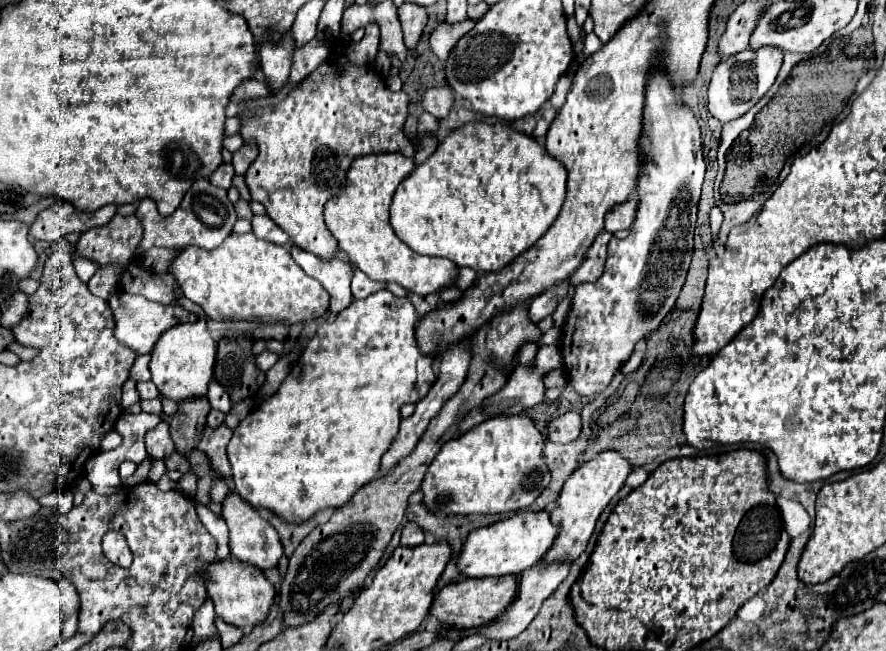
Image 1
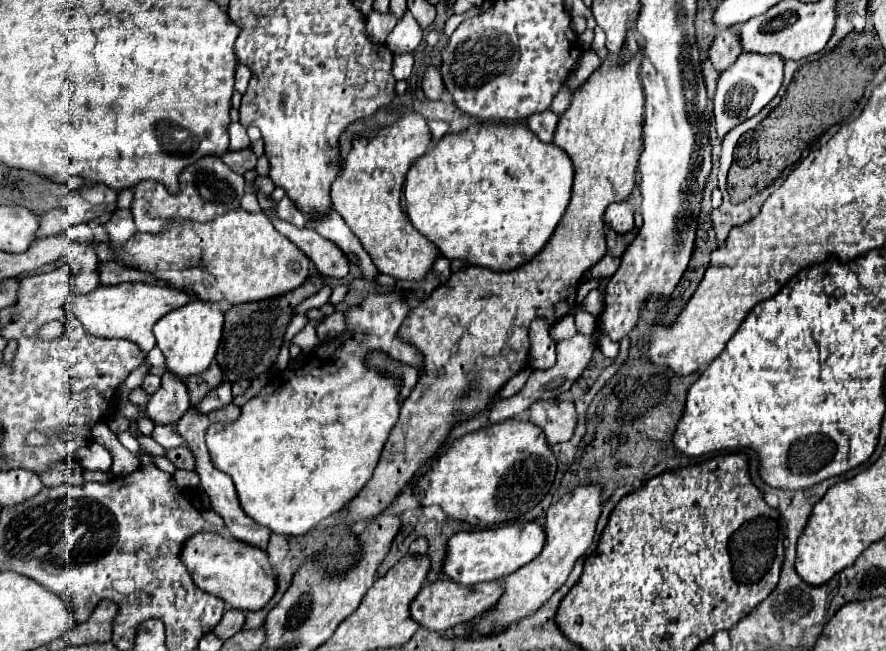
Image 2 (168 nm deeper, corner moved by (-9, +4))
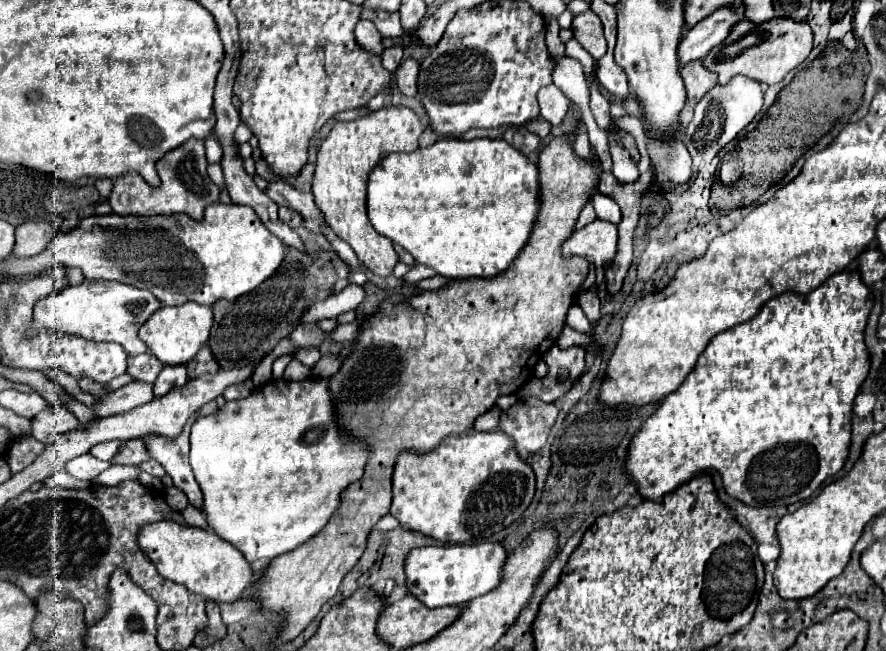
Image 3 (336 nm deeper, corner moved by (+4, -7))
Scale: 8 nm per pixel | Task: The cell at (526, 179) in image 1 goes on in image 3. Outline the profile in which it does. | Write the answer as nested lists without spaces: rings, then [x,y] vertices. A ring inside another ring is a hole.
[[[442,138],[436,144],[428,148],[418,148],[414,152],[398,152],[398,154],[388,154],[368,176],[368,194],[366,194],[366,208],[368,208],[368,218],[372,226],[376,228],[378,234],[390,238],[394,244],[400,244],[404,250],[408,250],[418,264],[430,266],[436,274],[448,276],[448,278],[470,278],[470,276],[496,276],[498,272],[506,270],[510,262],[520,254],[524,244],[528,242],[530,230],[534,226],[536,214],[540,210],[540,198],[538,198],[538,168],[536,162],[512,148],[506,140],[502,138],[474,138],[474,140],[462,140],[462,138]]]

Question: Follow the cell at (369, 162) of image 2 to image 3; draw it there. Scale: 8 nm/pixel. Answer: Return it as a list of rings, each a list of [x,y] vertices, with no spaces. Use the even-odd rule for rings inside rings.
[[[384,106],[352,122],[336,122],[330,134],[322,140],[316,156],[316,170],[312,180],[312,194],[316,206],[324,214],[328,226],[346,240],[358,260],[374,274],[390,276],[398,254],[394,252],[392,240],[380,236],[366,214],[366,182],[372,168],[386,158],[388,152],[412,152],[418,148],[418,136],[422,132],[418,116],[404,106]]]

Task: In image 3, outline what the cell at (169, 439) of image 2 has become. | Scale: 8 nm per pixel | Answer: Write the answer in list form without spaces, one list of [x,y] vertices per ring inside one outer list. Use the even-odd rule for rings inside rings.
[[[136,438],[136,440],[128,440],[120,446],[118,454],[112,458],[112,464],[142,464],[150,458],[148,454],[148,448],[144,444],[142,438]]]

